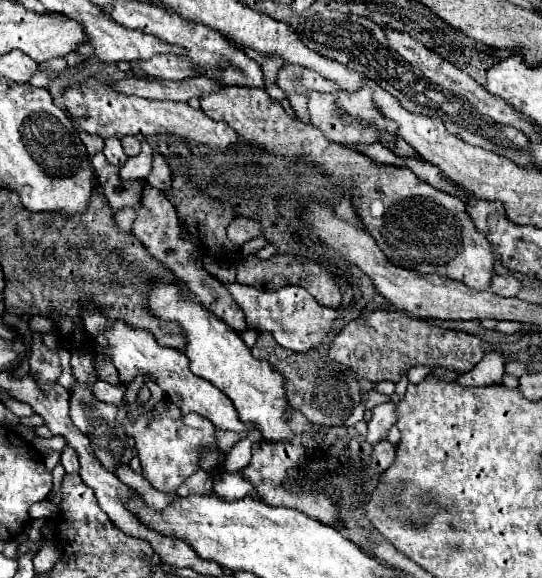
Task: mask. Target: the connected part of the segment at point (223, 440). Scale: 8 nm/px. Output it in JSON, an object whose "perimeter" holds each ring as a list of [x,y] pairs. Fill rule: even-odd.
{"perimeter":[[[216,428],[216,445],[220,452],[224,452],[224,454],[228,454],[230,452],[230,448],[238,442],[238,440],[242,440],[242,438],[246,438],[246,432],[230,432],[230,430],[220,430],[220,428]]]}

